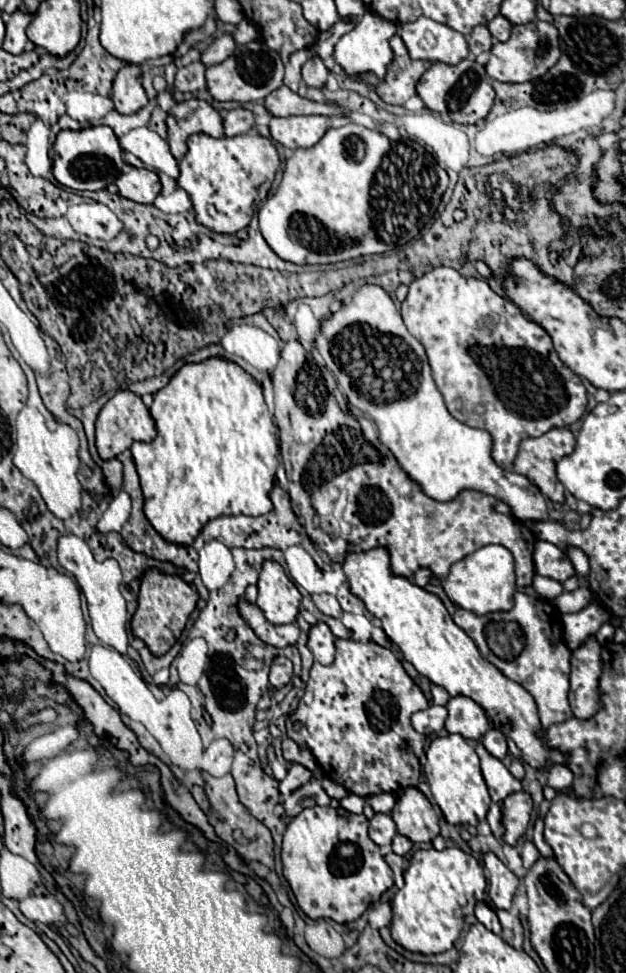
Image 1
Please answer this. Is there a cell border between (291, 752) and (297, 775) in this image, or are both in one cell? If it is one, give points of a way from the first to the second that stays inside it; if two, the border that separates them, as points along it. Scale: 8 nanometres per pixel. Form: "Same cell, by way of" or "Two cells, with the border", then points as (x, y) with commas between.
Two cells, with the border (289, 764), (292, 762), (299, 763), (300, 765), (306, 767), (306, 769), (309, 769), (314, 774)

